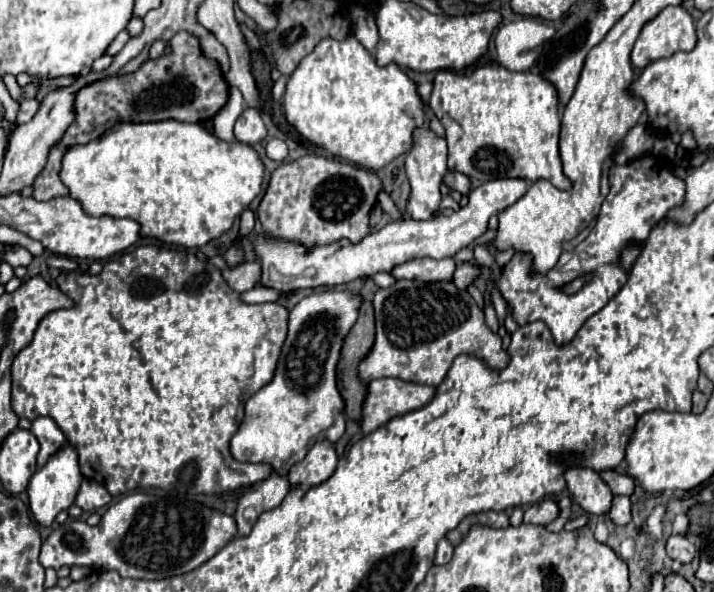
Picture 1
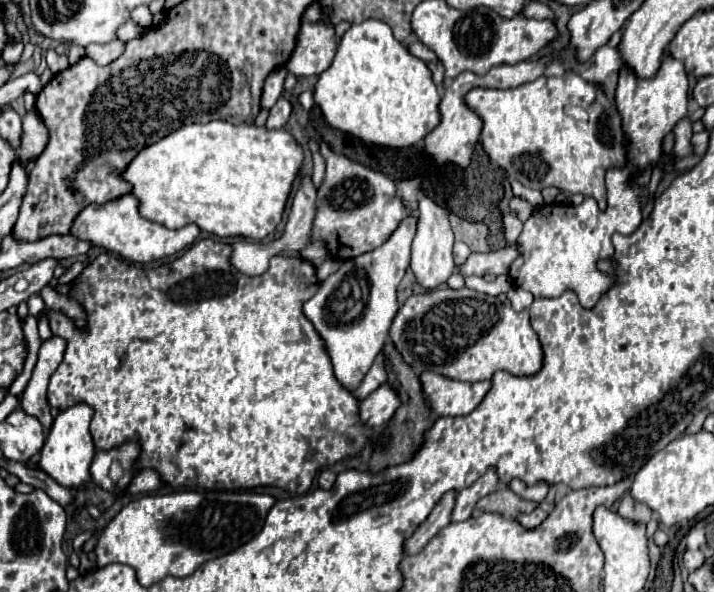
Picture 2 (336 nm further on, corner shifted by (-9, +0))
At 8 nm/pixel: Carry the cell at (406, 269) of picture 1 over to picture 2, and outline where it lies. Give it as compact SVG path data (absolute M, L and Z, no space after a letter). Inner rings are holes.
M515 245L499 249L499 251L491 251L491 253L471 253L469 259L463 265L457 267L457 271L463 277L485 275L485 273L503 275L503 273L509 271L509 265L513 263L513 257L517 257Z

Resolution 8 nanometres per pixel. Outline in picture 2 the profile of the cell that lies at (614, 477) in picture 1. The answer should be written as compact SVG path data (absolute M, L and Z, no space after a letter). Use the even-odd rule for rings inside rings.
M625 493L625 497L621 499L621 505L619 505L619 515L627 517L627 519L633 519L633 521L647 523L651 519L653 511L649 509L649 505L645 505L641 501L635 501L629 493Z

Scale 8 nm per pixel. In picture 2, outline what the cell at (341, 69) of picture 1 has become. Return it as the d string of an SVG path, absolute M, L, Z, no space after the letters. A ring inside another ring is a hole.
M377 19L351 25L339 41L337 55L313 91L329 127L349 133L365 145L411 147L439 123L439 93L427 65L401 45L389 25Z

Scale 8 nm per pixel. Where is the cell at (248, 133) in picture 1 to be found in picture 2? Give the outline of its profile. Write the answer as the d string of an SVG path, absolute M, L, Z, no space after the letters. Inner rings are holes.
M279 99L273 109L269 111L269 117L267 117L267 123L265 123L265 129L281 129L287 125L291 117L291 103L287 99Z

